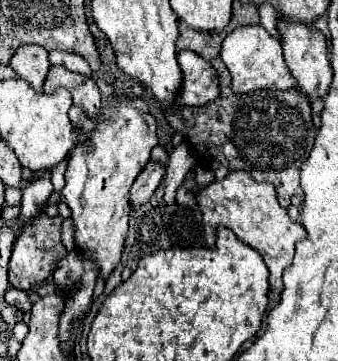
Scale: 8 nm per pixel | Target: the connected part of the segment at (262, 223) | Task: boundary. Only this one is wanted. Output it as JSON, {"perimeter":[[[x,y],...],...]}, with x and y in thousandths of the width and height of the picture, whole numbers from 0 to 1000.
{"perimeter":[[[722,471],[680,476],[657,499],[621,504],[609,521],[592,521],[580,532],[586,576],[598,587],[604,615],[604,654],[609,676],[627,687],[639,665],[639,632],[669,626],[680,632],[716,670],[763,693],[799,748],[799,848],[822,842],[822,825],[834,814],[834,753],[864,731],[870,715],[870,676],[882,665],[905,659],[905,637],[888,615],[870,615],[852,604],[846,582],[817,554],[817,526],[799,504],[751,504],[740,482]]]}

